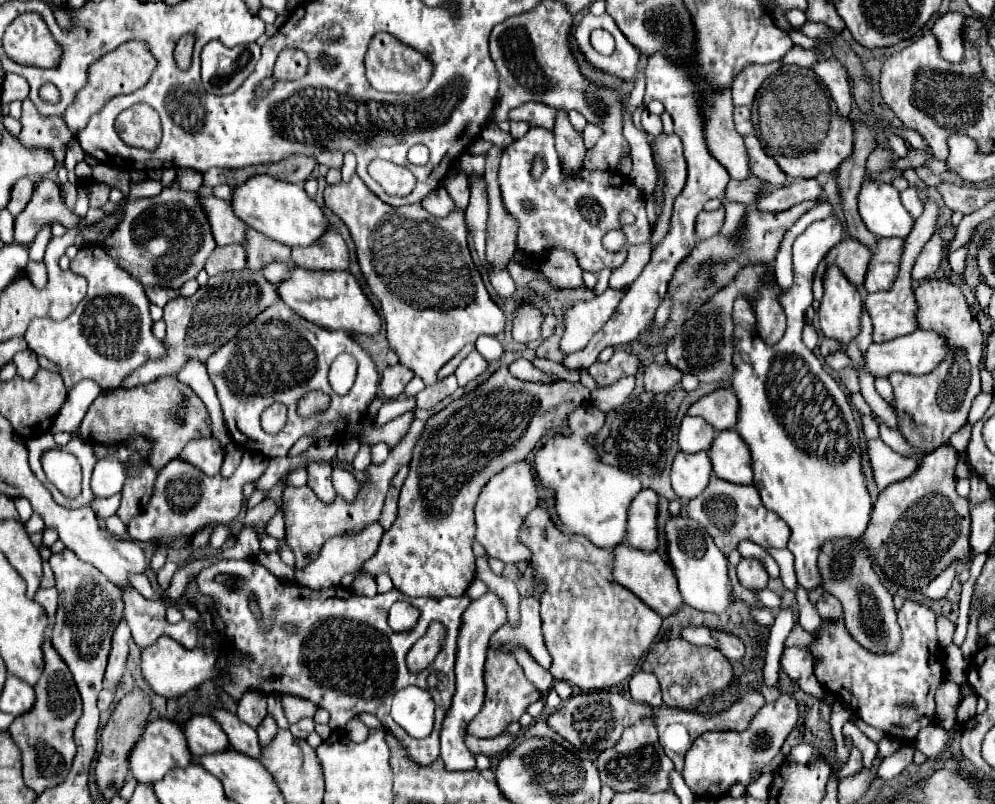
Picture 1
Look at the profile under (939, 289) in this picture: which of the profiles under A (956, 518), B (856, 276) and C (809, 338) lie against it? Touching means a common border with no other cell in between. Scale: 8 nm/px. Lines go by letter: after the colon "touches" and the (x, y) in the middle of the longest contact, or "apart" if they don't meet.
A: touches (933, 450)
B: apart
C: apart

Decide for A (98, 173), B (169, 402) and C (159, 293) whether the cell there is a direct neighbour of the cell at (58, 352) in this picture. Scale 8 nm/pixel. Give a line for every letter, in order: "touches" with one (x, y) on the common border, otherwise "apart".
A: touches (121, 267)
B: touches (111, 388)
C: touches (145, 294)

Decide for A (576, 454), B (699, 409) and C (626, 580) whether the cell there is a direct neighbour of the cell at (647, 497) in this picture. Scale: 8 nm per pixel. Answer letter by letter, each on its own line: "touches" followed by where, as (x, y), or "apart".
A: touches (627, 512)
B: apart
C: touches (638, 549)

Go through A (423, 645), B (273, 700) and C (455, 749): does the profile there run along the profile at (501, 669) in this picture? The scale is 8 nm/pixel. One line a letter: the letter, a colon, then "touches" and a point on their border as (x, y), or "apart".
A: apart
B: apart
C: touches (484, 691)

